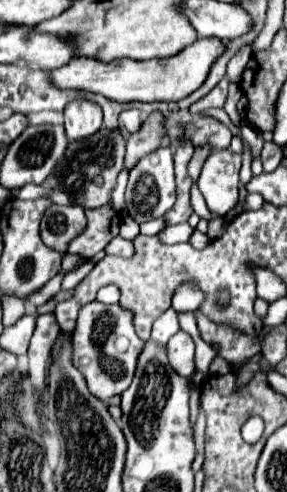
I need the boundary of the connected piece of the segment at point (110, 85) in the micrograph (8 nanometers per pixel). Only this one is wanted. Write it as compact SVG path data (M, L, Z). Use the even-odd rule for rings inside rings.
M198 38L192 46L180 50L172 58L152 58L152 60L128 60L120 58L114 62L96 62L92 58L70 60L68 64L50 70L48 80L58 90L86 90L92 94L102 94L116 102L156 102L156 100L182 100L202 86L212 62L224 52L224 44L218 38Z

